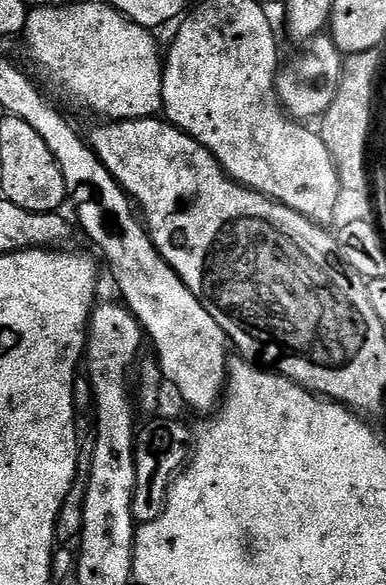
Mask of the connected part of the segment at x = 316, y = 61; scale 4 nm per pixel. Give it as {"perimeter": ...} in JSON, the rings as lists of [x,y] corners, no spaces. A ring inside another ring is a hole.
{"perimeter":[[[319,34],[313,36],[308,42],[308,46],[303,52],[298,52],[290,61],[281,65],[280,71],[276,77],[276,89],[278,91],[279,101],[287,113],[291,117],[297,118],[302,122],[310,122],[310,119],[321,118],[328,110],[334,96],[336,96],[337,88],[341,82],[341,68],[344,59],[344,53],[340,51],[334,44],[334,39],[329,34]]]}

